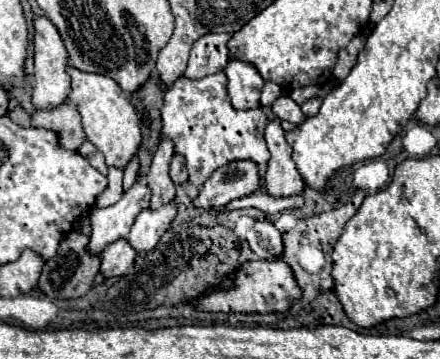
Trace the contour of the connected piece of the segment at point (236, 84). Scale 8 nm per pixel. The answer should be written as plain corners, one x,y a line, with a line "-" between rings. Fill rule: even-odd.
231,59
225,67
225,75
229,79
229,97
235,109
255,109
259,107
259,95
265,85
257,69
249,63

